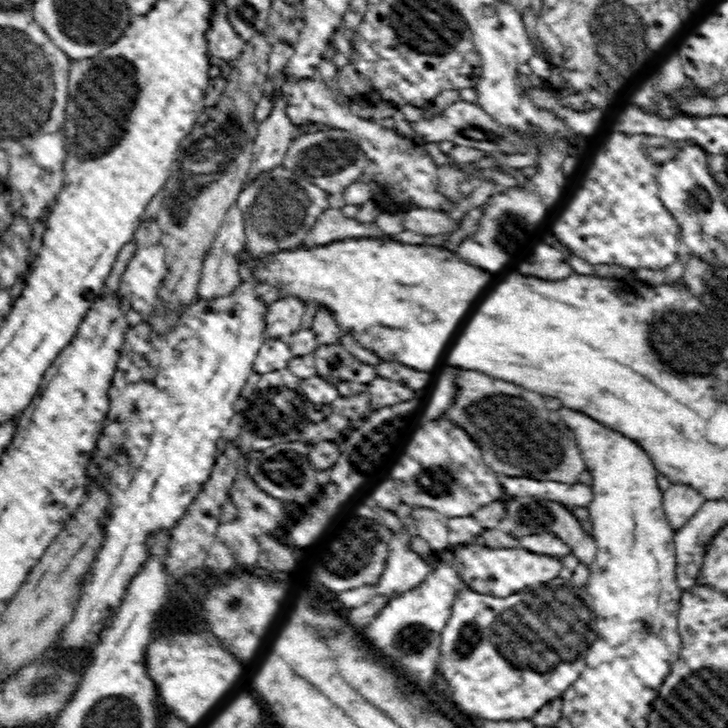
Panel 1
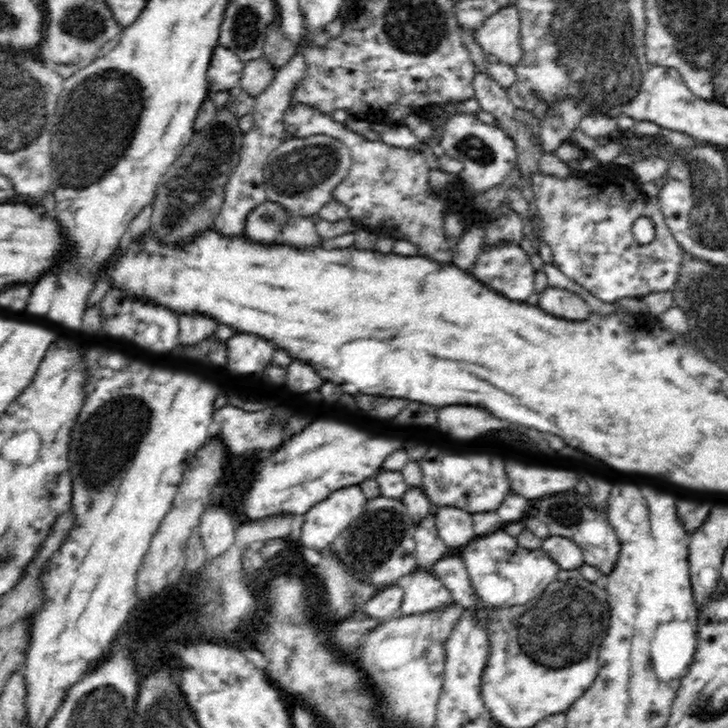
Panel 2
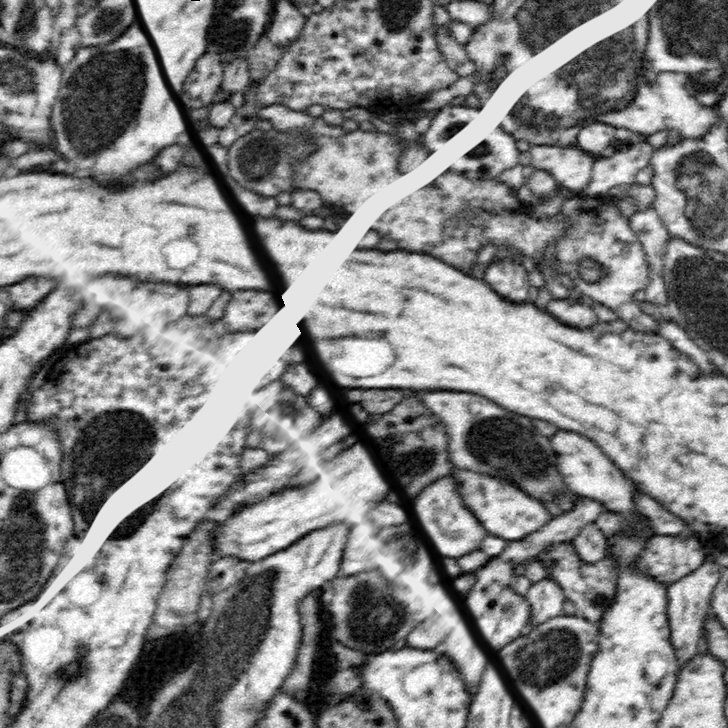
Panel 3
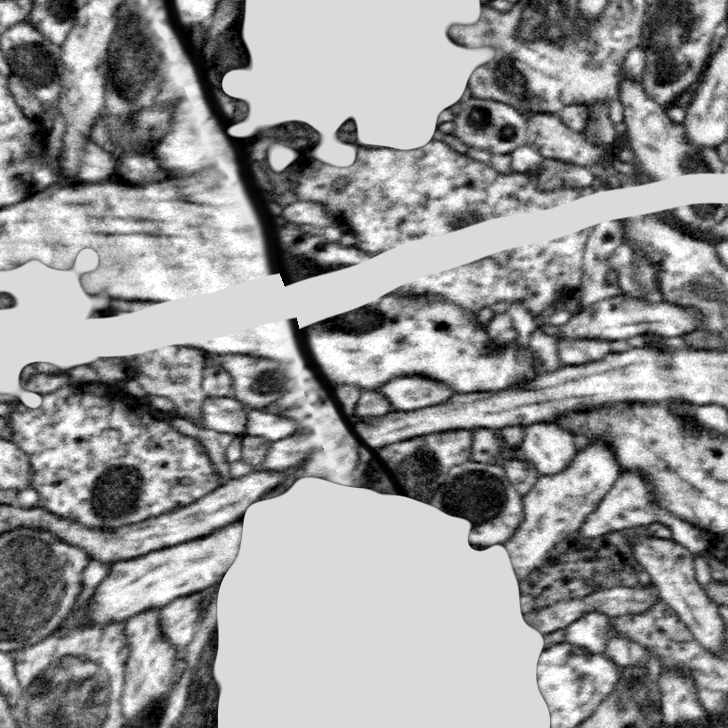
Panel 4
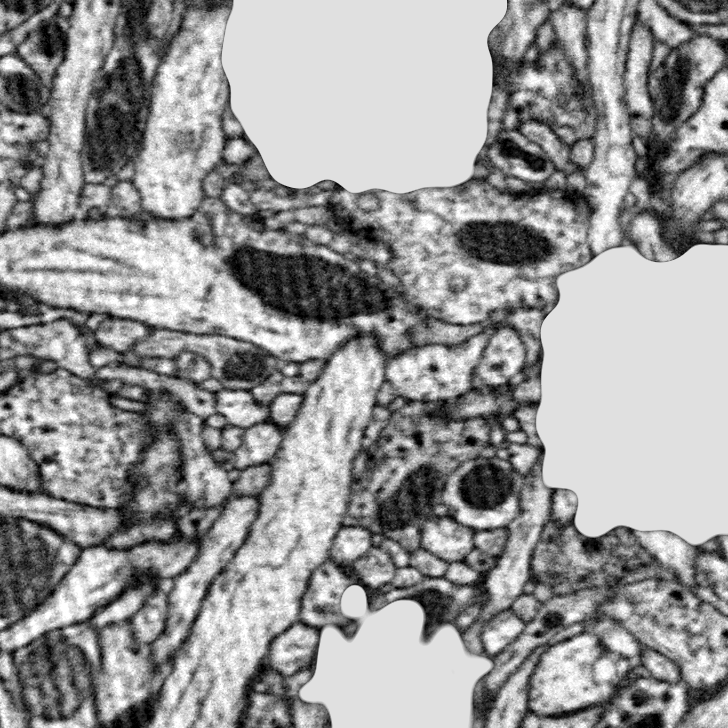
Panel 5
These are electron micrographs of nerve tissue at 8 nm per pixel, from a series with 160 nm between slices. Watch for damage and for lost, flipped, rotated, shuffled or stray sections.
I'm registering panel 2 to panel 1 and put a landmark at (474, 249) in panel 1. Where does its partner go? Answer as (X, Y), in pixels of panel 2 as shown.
(452, 255)

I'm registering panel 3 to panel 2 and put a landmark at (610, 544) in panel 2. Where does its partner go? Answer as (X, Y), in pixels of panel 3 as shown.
(595, 573)

